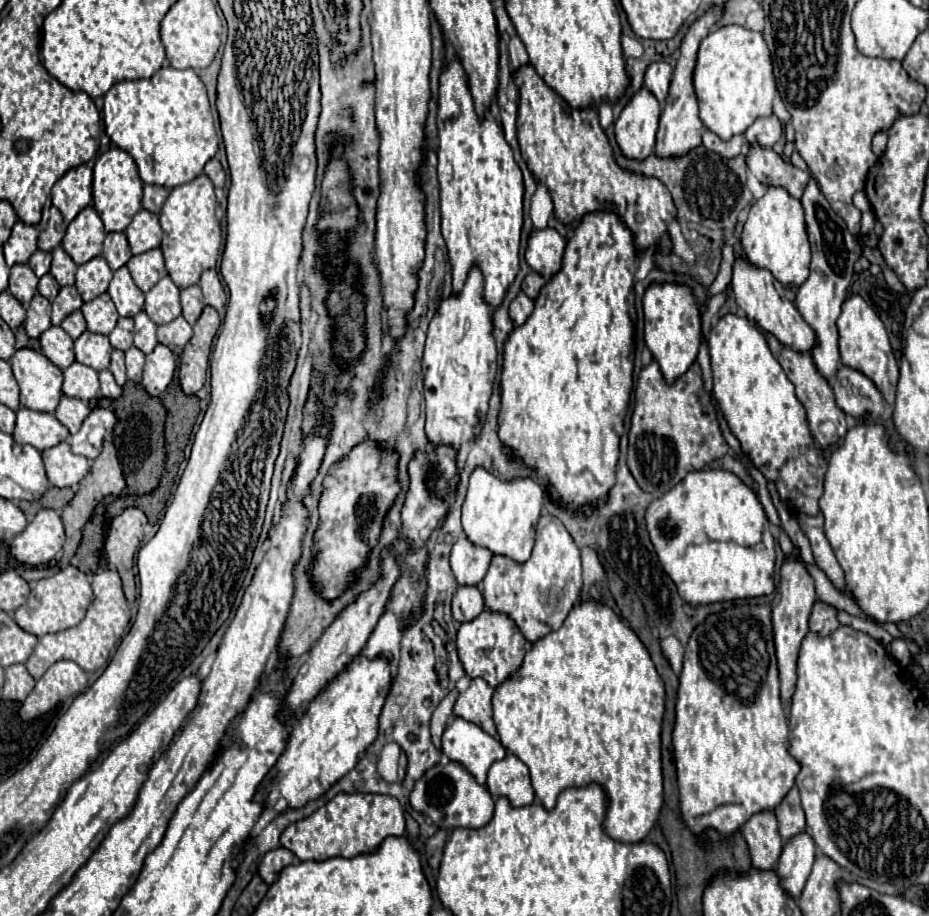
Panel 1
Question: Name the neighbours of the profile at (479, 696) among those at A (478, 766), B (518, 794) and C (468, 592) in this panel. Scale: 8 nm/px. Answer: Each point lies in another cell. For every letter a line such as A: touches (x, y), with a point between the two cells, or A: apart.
A: touches (476, 724)
B: apart
C: apart

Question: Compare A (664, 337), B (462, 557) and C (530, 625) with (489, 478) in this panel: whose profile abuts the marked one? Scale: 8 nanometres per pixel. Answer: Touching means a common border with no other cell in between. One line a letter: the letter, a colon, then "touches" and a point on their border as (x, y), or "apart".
A: apart
B: touches (477, 544)
C: touches (532, 547)

